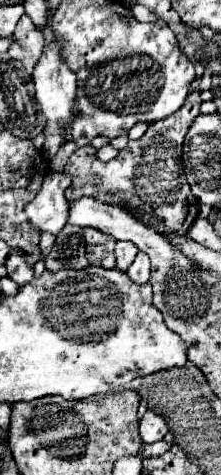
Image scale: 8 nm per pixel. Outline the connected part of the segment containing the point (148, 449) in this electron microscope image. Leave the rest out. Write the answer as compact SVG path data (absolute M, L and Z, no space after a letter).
M159 441L159 443L153 443L153 445L145 445L145 443L143 443L143 449L141 449L141 453L139 453L137 457L139 457L139 459L155 457L155 455L165 453L169 447L171 447L171 445L169 445L169 443L165 443L165 441Z

